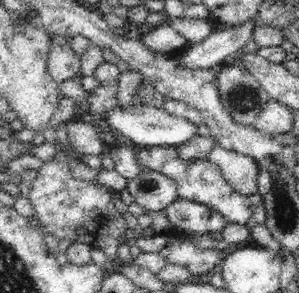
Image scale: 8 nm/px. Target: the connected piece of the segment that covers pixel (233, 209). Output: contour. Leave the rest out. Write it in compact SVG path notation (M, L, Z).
M177 145L169 147L143 147L142 150L136 150L138 164L141 168L161 172L161 174L172 178L177 183L178 193L181 199L215 209L221 216L225 217L228 223L244 225L251 218L259 202L262 202L258 194L251 194L251 196L239 194L225 180L219 166L206 158L189 162L178 158L180 148Z

